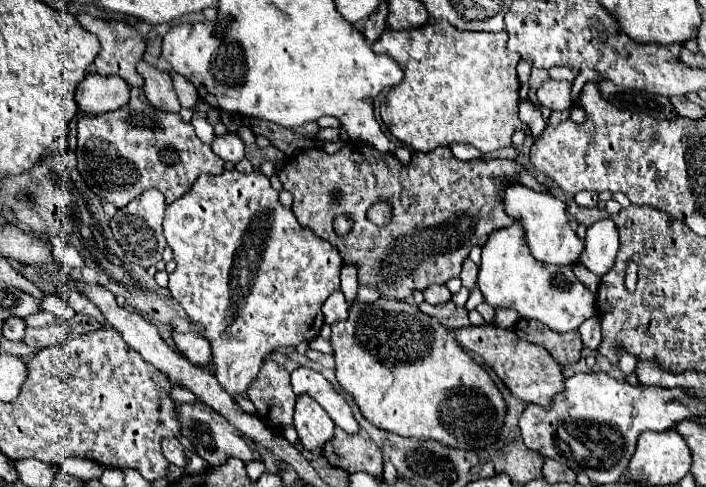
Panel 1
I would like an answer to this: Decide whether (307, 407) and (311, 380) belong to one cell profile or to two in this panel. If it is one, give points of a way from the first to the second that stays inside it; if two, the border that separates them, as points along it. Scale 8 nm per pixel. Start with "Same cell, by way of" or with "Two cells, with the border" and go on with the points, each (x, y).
Two cells, with the border (297, 396), (301, 394), (311, 395), (326, 410), (326, 413), (328, 413), (330, 419), (334, 421), (335, 426)

